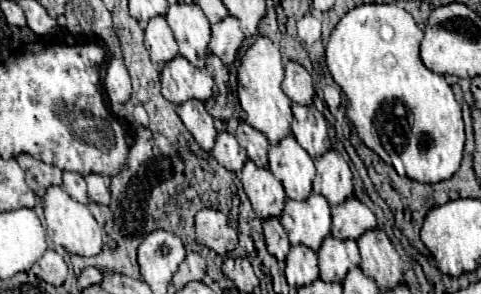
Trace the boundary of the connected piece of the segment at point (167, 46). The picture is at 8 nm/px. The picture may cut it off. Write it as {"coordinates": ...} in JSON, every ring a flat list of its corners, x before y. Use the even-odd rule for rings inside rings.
{"coordinates":[[155,16,147,22,145,48,149,50,151,62,159,64,159,66,169,62,175,54,179,54,179,50,175,46,175,38,171,34,171,28,167,26,163,16]]}

